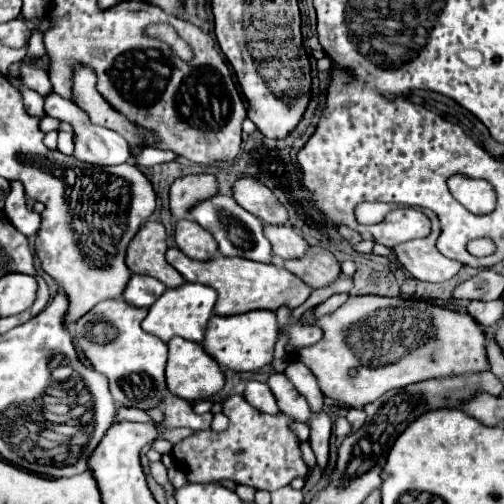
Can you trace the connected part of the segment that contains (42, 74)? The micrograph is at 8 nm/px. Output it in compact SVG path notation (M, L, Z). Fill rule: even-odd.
M24 67L22 69L22 81L38 91L42 97L48 97L48 93L52 93L52 83L50 83L50 77L46 71L40 71L40 69L32 69L32 67Z

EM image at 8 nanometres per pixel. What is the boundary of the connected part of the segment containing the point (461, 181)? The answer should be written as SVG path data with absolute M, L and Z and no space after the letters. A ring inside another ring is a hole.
M455 174L447 185L452 196L474 214L488 214L496 206L496 193L486 180Z

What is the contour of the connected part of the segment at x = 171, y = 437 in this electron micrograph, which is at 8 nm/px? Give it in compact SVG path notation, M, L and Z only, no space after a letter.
M180 427L180 429L168 429L168 431L160 431L160 437L162 439L168 439L172 445L176 445L178 441L182 441L184 437L190 437L194 431L192 429L186 429L186 427Z

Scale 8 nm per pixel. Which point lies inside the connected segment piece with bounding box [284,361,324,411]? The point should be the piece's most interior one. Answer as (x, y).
(299, 375)

